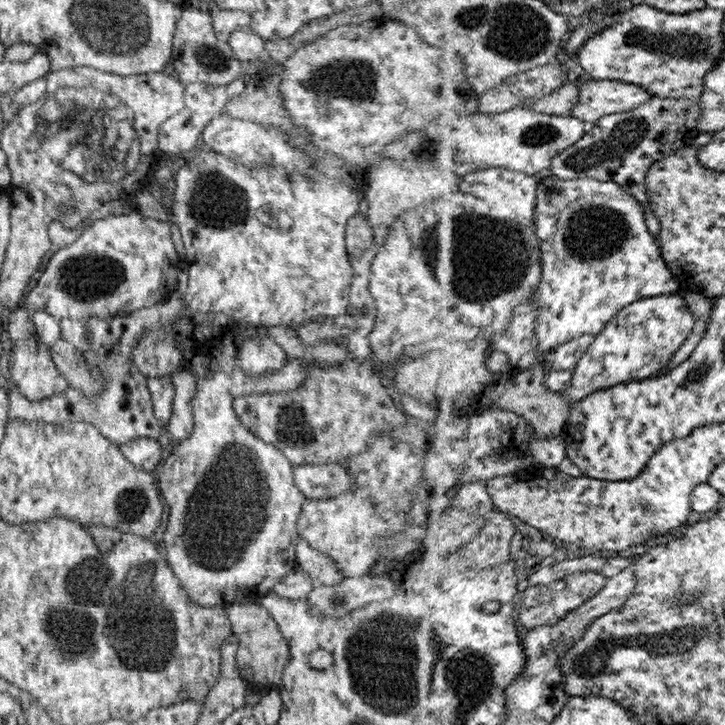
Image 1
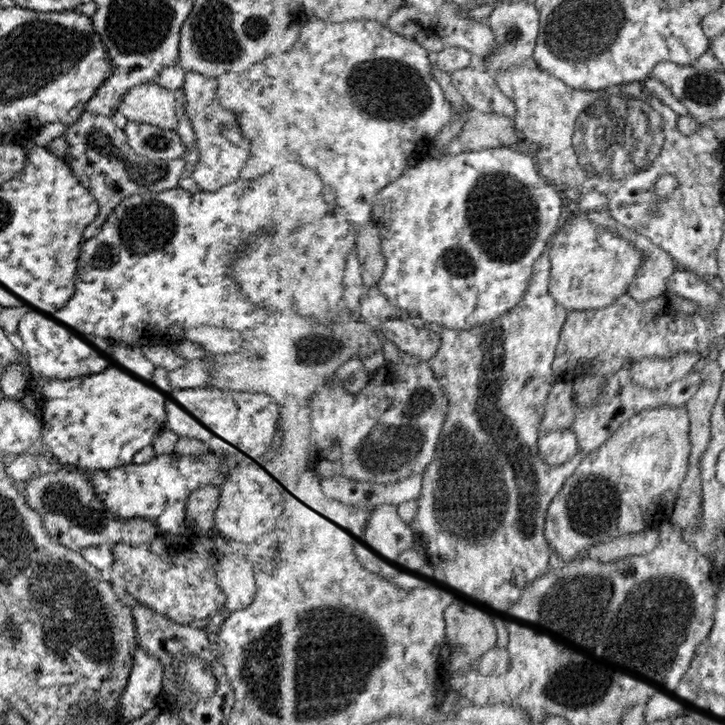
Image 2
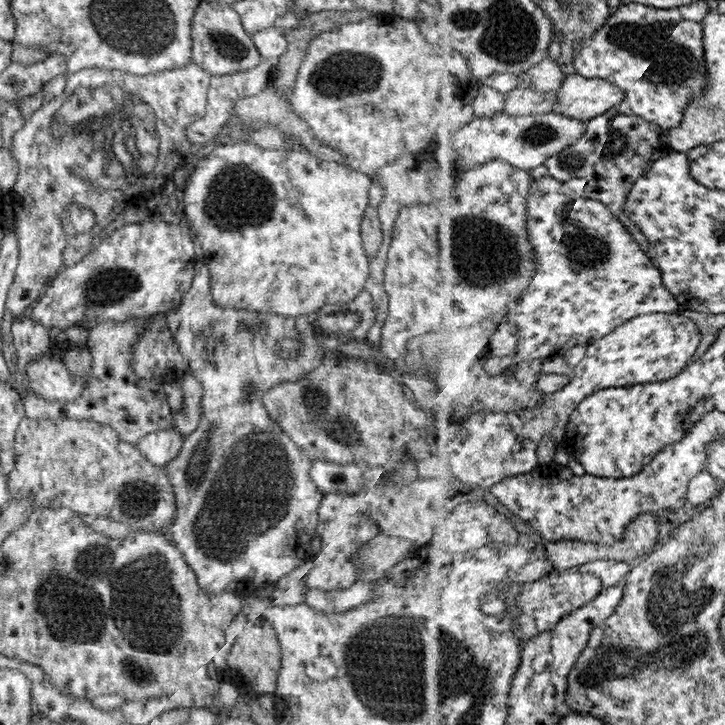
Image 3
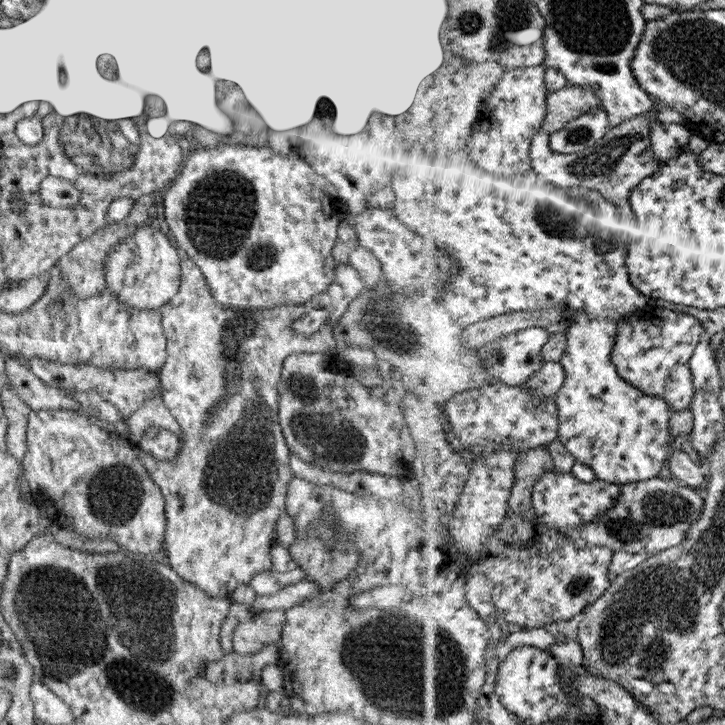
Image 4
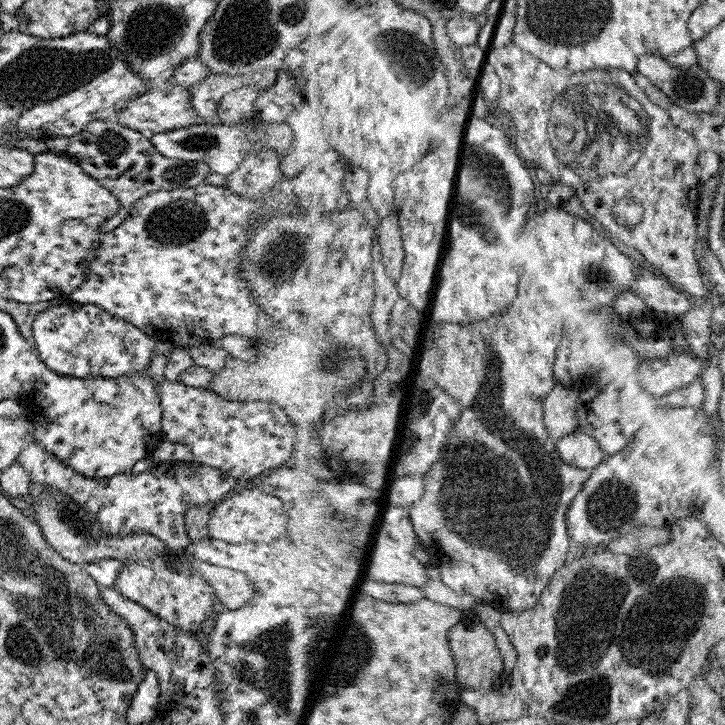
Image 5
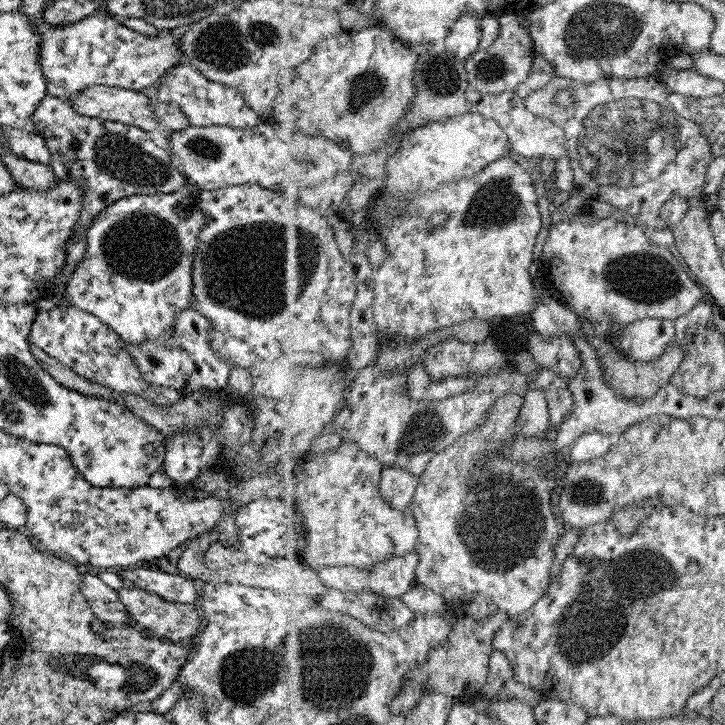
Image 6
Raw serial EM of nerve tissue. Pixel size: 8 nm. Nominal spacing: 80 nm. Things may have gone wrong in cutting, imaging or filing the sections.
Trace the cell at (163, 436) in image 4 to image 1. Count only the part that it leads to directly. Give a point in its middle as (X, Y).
(144, 454)

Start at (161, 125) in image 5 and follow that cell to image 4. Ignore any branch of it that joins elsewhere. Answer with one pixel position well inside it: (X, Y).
(562, 107)

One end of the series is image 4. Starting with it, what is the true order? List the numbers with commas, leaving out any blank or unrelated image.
4, 2, 5, 3, 1, 6

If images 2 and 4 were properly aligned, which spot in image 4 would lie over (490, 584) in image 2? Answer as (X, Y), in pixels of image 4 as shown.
(219, 567)

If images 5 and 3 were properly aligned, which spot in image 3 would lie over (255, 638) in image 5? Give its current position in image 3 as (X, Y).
(466, 645)

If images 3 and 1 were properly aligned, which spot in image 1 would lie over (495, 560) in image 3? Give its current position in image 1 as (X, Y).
(491, 557)

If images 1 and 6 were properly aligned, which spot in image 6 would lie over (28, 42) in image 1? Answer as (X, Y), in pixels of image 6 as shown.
(684, 56)

